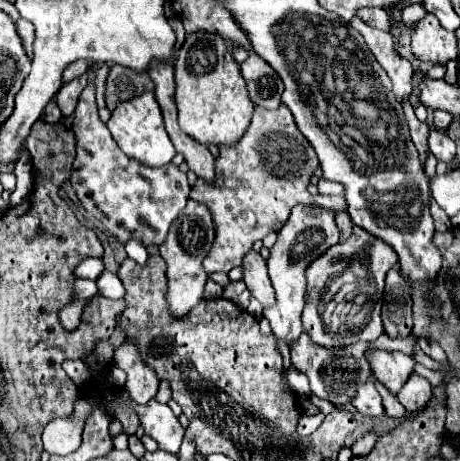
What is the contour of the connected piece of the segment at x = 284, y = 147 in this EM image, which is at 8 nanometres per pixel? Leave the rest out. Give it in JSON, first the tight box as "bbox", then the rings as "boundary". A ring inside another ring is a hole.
{"bbox":[189,105,345,273],"boundary":[[[255,105],[253,119],[247,127],[245,135],[235,145],[219,145],[219,157],[215,159],[215,181],[209,183],[209,181],[197,179],[197,183],[191,187],[191,193],[189,193],[191,199],[195,199],[197,203],[205,205],[211,211],[213,221],[215,221],[215,243],[203,261],[205,271],[207,273],[215,273],[215,271],[229,273],[233,267],[241,265],[243,257],[247,255],[247,251],[251,251],[253,243],[261,241],[271,231],[279,231],[283,227],[283,223],[287,221],[291,209],[299,203],[325,205],[325,207],[335,209],[335,211],[343,209],[345,207],[343,197],[313,197],[307,191],[309,177],[313,175],[313,171],[317,167],[319,167],[317,153],[313,151],[309,141],[297,129],[291,111],[285,105],[281,105],[275,111],[269,111],[269,109]]]}

